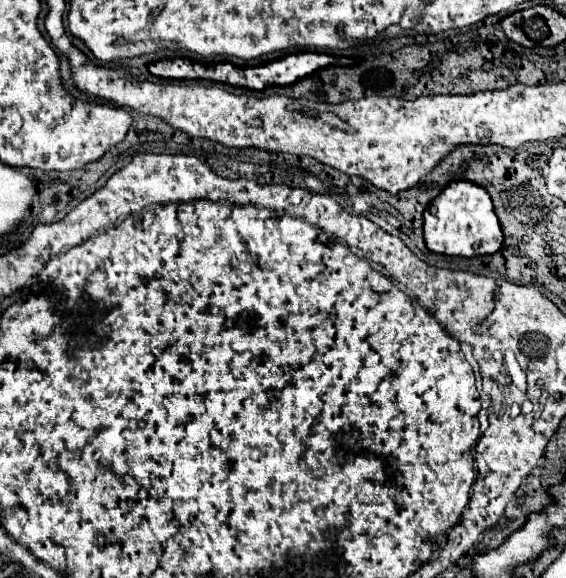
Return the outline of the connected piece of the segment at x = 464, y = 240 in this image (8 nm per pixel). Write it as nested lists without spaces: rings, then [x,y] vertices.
[[[453,180],[441,190],[441,194],[429,204],[423,214],[423,232],[427,248],[431,252],[447,256],[471,258],[481,254],[493,254],[501,248],[503,242],[503,232],[493,212],[491,196],[485,188],[469,180]]]

